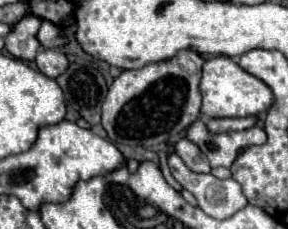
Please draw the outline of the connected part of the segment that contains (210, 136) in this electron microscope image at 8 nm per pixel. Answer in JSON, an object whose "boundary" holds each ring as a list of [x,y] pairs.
{"boundary":[[[198,119],[188,127],[188,139],[200,147],[212,167],[230,167],[238,155],[238,149],[266,143],[266,133],[262,127],[250,127],[236,133],[210,133],[204,121]]]}

